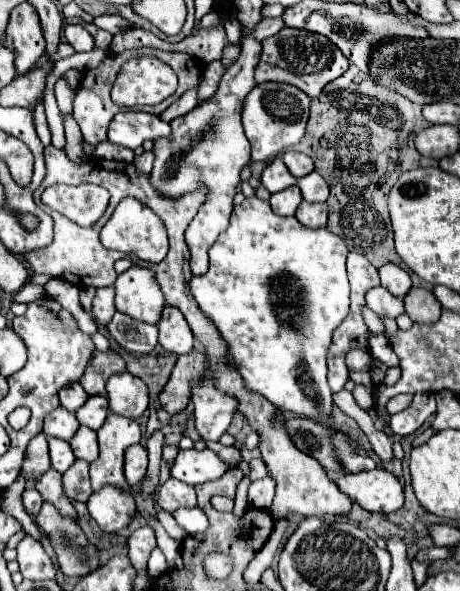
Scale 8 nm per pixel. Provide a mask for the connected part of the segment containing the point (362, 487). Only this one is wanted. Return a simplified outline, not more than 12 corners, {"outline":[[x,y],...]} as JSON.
{"outline":[[386,469],[342,475],[336,485],[372,513],[404,505],[398,477]]}

